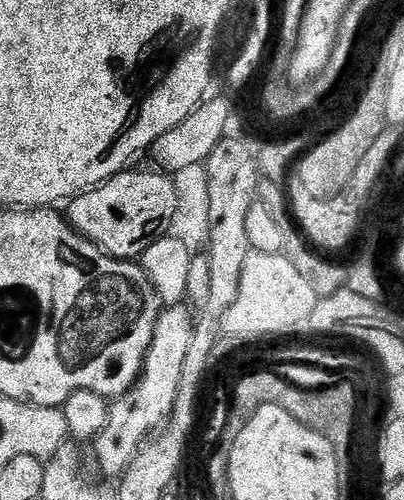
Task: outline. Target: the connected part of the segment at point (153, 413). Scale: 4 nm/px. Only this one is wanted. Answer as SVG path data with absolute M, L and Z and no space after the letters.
M186 304L168 306L159 313L138 381L127 394L121 394L110 402L108 420L92 439L99 468L114 480L121 479L143 443L159 428L165 427L174 412L184 360L195 328L196 318L190 313L191 307Z

